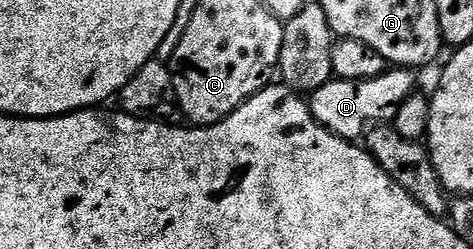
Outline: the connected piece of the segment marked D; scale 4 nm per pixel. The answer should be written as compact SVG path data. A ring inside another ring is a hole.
M390 68L385 74L376 74L372 78L334 78L309 95L310 114L326 130L341 138L361 139L371 124L393 119L399 104L415 93L414 74L410 68Z

